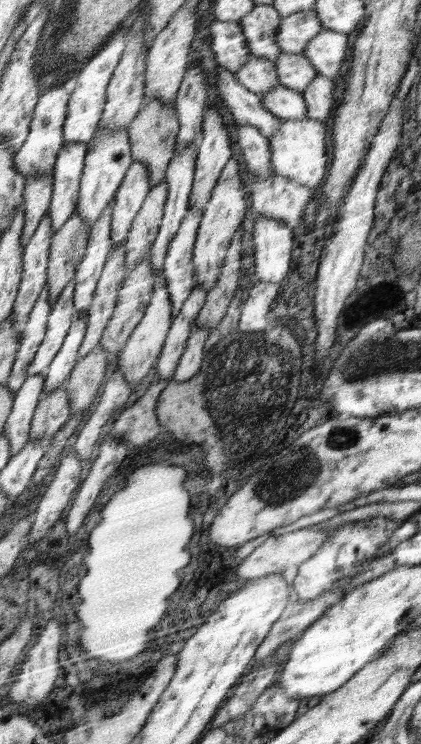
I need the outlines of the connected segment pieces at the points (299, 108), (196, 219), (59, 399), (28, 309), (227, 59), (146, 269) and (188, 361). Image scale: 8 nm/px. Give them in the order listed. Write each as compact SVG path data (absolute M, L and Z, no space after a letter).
M274 86L272 92L261 96L262 106L282 120L298 120L306 117L306 103L300 91Z
M190 208L187 211L164 259L163 275L172 298L173 318L179 315L196 285L197 266L193 262L193 248L196 246L203 210Z
M64 385L47 394L42 393L34 412L31 441L42 439L49 443L70 416L68 395Z
M48 210L40 221L36 232L34 232L34 238L25 248L25 273L15 307L13 308L13 328L19 334L22 334L22 338L34 310L35 302L46 287L49 248L53 234Z
M214 20L210 28L210 48L214 60L220 67L226 67L232 74L241 69L252 55L243 35L242 26L236 22Z
M147 260L123 280L113 315L107 322L99 342L106 351L108 361L120 354L129 336L144 318L145 311L152 302L154 283L155 279L151 276L151 267Z
M197 327L191 331L190 338L186 343L186 348L180 357L180 362L174 371L172 380L184 382L190 380L199 373L202 359L205 357L203 351L206 339L209 337L209 330L200 330Z

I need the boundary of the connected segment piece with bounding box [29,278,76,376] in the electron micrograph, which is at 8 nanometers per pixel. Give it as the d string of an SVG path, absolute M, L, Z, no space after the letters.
M72 278L64 287L58 300L51 306L45 337L34 355L34 362L30 367L29 376L35 374L45 375L47 373L48 365L60 350L63 340L70 330L76 314L73 305L74 285L74 279Z

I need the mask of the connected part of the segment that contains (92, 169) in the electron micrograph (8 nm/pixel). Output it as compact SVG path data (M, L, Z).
M127 128L120 130L98 130L93 139L88 143L89 151L85 156L81 183L79 186L79 199L77 202L77 213L90 228L101 218L106 208L116 198L117 191L132 166L132 142L129 140Z

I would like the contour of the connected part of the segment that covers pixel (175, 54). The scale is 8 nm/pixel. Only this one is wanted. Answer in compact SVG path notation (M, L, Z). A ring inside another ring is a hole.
M183 6L176 11L176 15L170 19L170 23L150 44L145 62L145 88L144 100L156 97L160 103L170 105L177 98L179 86L184 80L185 72L190 63L191 42L198 24L198 6L192 8Z

